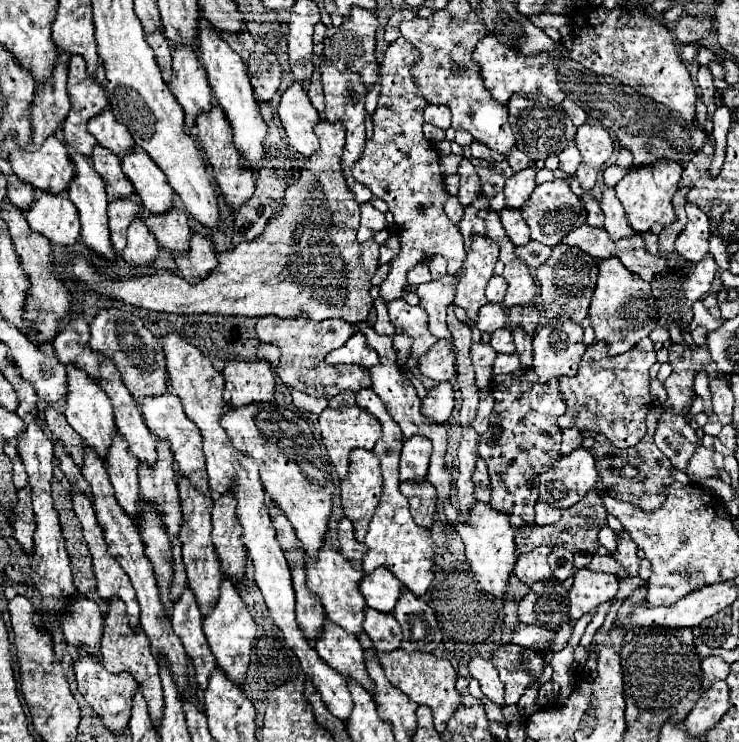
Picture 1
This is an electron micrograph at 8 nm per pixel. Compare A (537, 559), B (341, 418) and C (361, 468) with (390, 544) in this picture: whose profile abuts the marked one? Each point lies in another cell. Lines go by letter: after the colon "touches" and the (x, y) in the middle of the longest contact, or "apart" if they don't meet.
A: apart
B: touches (380, 436)
C: touches (381, 492)

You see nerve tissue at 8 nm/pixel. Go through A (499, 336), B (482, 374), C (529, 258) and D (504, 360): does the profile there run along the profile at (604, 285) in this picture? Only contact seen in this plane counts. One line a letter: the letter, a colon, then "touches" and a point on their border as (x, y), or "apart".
A: apart
B: apart
C: apart
D: apart

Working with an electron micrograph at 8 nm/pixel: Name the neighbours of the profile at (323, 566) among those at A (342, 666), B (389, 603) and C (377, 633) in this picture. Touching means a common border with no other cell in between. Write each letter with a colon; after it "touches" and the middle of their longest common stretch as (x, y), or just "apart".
A: touches (342, 629)
B: touches (362, 592)
C: touches (363, 620)

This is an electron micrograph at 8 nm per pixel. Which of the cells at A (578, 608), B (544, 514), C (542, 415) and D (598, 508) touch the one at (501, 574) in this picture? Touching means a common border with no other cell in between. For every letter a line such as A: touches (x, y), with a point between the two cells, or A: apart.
A: apart
B: apart
C: touches (497, 509)
D: touches (515, 543)

